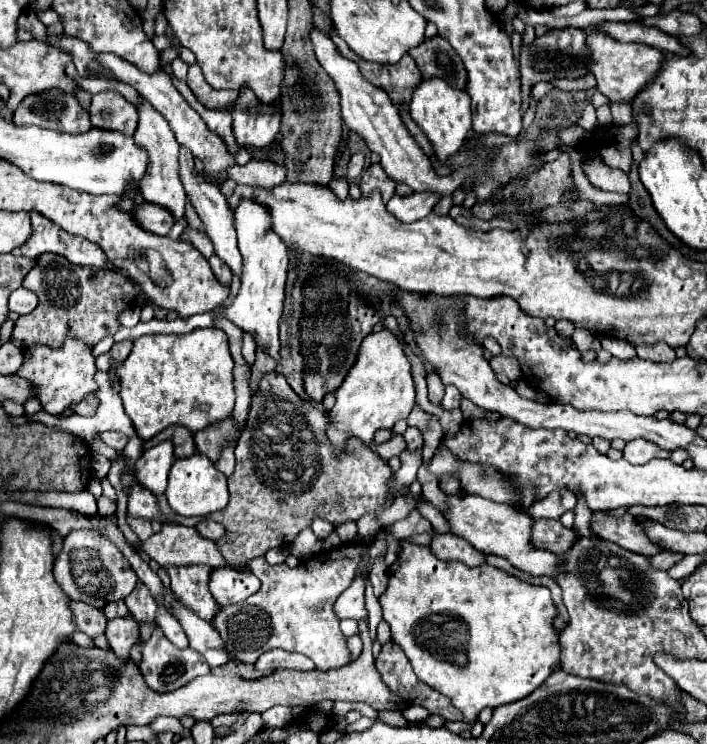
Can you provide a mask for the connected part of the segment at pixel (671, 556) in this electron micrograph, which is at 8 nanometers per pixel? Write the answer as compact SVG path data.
M662 550L662 552L658 552L656 556L652 556L652 564L656 566L656 568L660 568L660 570L670 570L674 564L678 564L682 558L684 558L686 554L682 554L682 552L672 552L672 550Z

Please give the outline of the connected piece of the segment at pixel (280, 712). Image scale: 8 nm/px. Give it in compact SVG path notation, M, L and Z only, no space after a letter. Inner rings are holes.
M277 705L261 714L264 726L283 727L291 720L291 707Z

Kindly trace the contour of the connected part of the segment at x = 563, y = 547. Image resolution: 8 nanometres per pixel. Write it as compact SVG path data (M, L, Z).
M538 518L532 524L530 542L534 548L548 550L554 554L562 554L570 548L570 542L574 542L574 530L568 530L560 524L560 520L546 520Z

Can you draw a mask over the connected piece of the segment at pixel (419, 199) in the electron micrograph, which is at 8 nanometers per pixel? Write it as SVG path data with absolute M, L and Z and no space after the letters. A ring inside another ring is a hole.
M394 194L386 204L386 208L396 220L404 224L412 224L428 216L436 206L436 202L438 198L434 198L434 194L410 194L406 198L400 198Z

